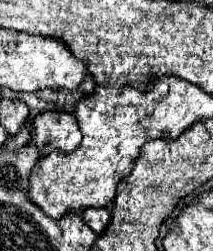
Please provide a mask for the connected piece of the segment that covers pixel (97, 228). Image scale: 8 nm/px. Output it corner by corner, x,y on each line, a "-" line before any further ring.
86,208
82,212
84,216
84,222
96,232
100,234
104,230
104,226
108,226
108,220
110,220
110,212
106,208

